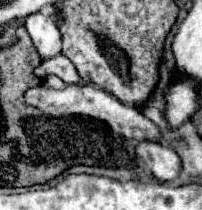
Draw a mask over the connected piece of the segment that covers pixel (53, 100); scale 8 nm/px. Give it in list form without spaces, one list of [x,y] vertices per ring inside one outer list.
[[[39,84],[25,92],[25,100],[29,106],[37,106],[39,110],[43,110],[45,114],[55,116],[55,118],[81,114],[81,116],[89,116],[89,118],[97,118],[97,120],[105,122],[115,134],[121,134],[131,140],[155,140],[155,142],[161,140],[159,128],[149,118],[145,118],[137,108],[125,106],[123,102],[113,98],[113,94],[109,94],[107,90],[101,90],[99,86],[93,86],[93,84],[69,84],[65,90],[51,90],[51,88],[45,88],[43,84]]]

